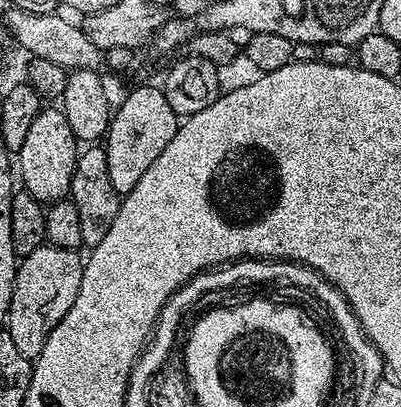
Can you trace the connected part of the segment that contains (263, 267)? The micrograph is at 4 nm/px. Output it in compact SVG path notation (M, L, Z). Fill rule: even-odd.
M241 260L236 264L225 264L220 268L210 269L208 272L202 272L196 278L185 283L176 294L170 298L169 303L161 310L161 316L157 320L156 327L151 335L151 341L146 345L142 355L137 360L137 365L133 367L133 375L129 377L129 386L145 386L147 376L155 370L153 368L153 360L149 358L163 358L163 354L173 354L173 350L169 350L169 342L171 342L171 334L175 328L175 322L179 318L179 314L185 310L185 306L189 302L193 304L213 304L213 302L223 302L223 300L231 300L233 296L241 298L241 278L245 280L245 286L251 286L251 280L263 278L263 280L275 280L281 278L283 284L291 282L291 284L309 284L313 290L317 290L317 294L331 306L333 314L337 316L345 338L349 338L357 364L365 366L365 368L383 368L381 354L373 345L370 344L369 339L366 338L365 333L361 330L361 325L357 323L357 317L354 316L353 310L346 304L345 298L340 292L329 282L325 281L320 274L300 265L287 262L284 260Z

